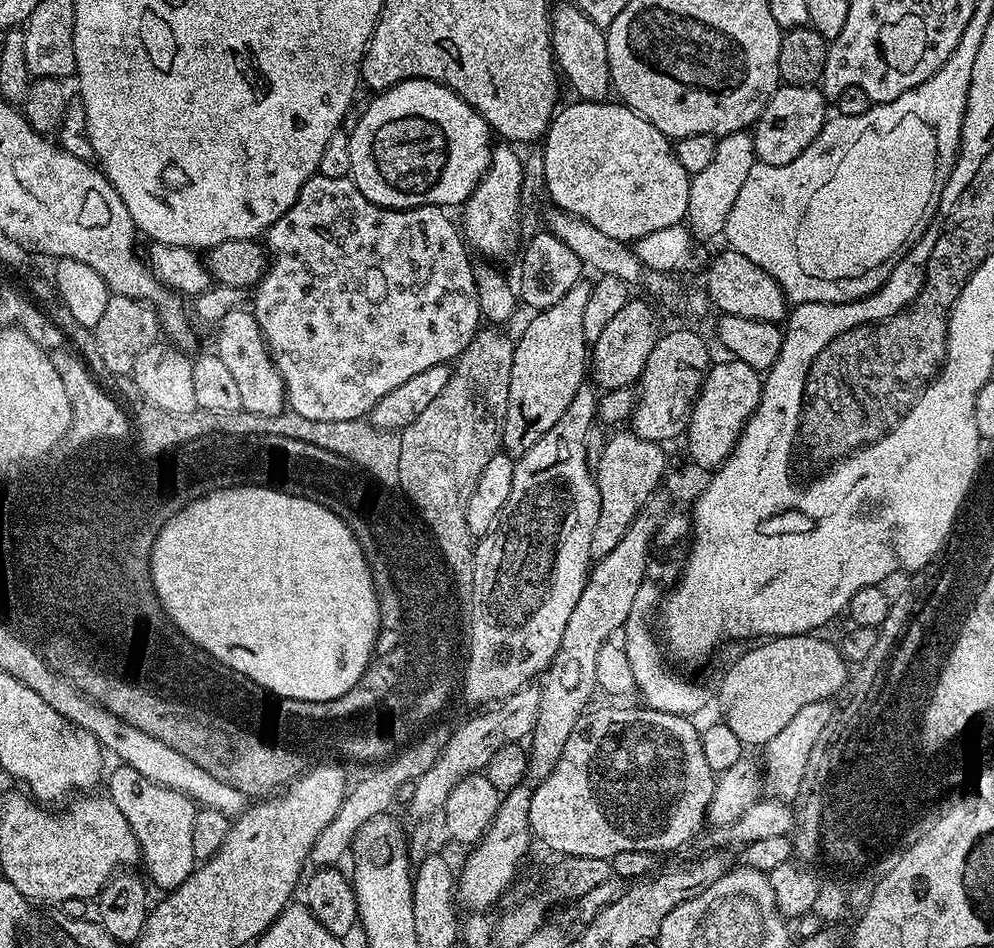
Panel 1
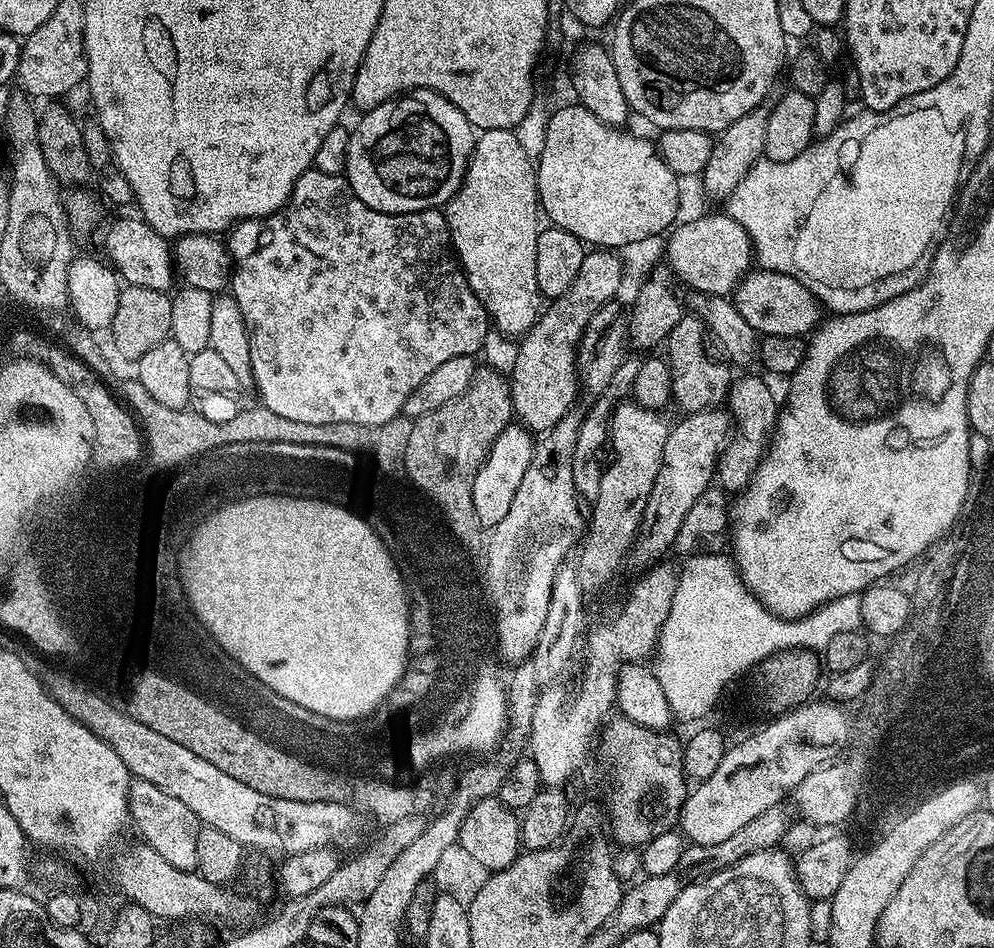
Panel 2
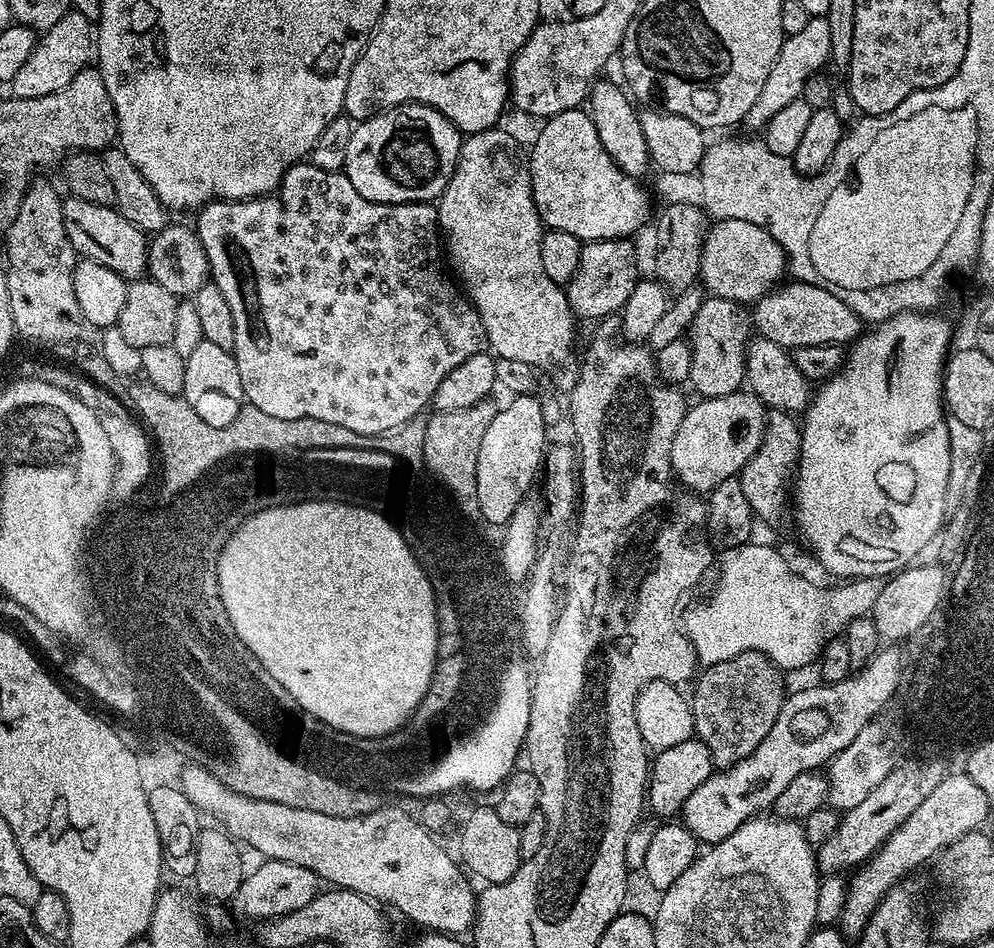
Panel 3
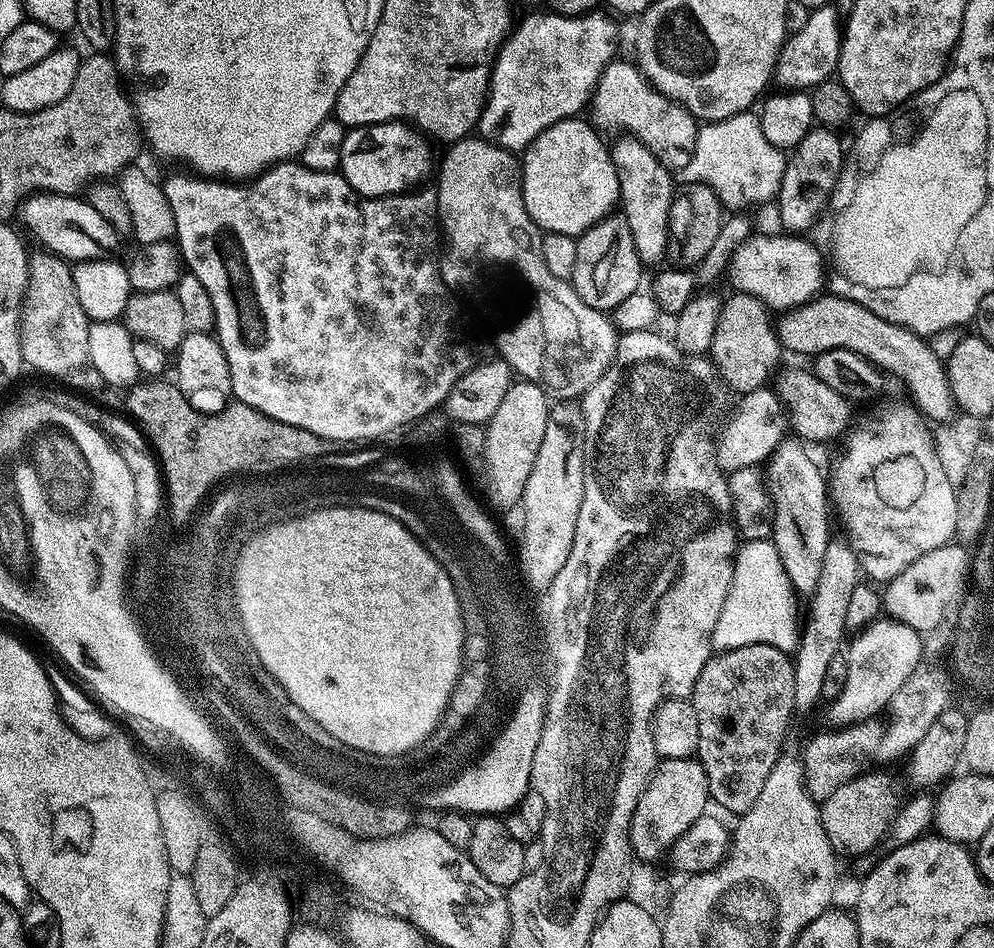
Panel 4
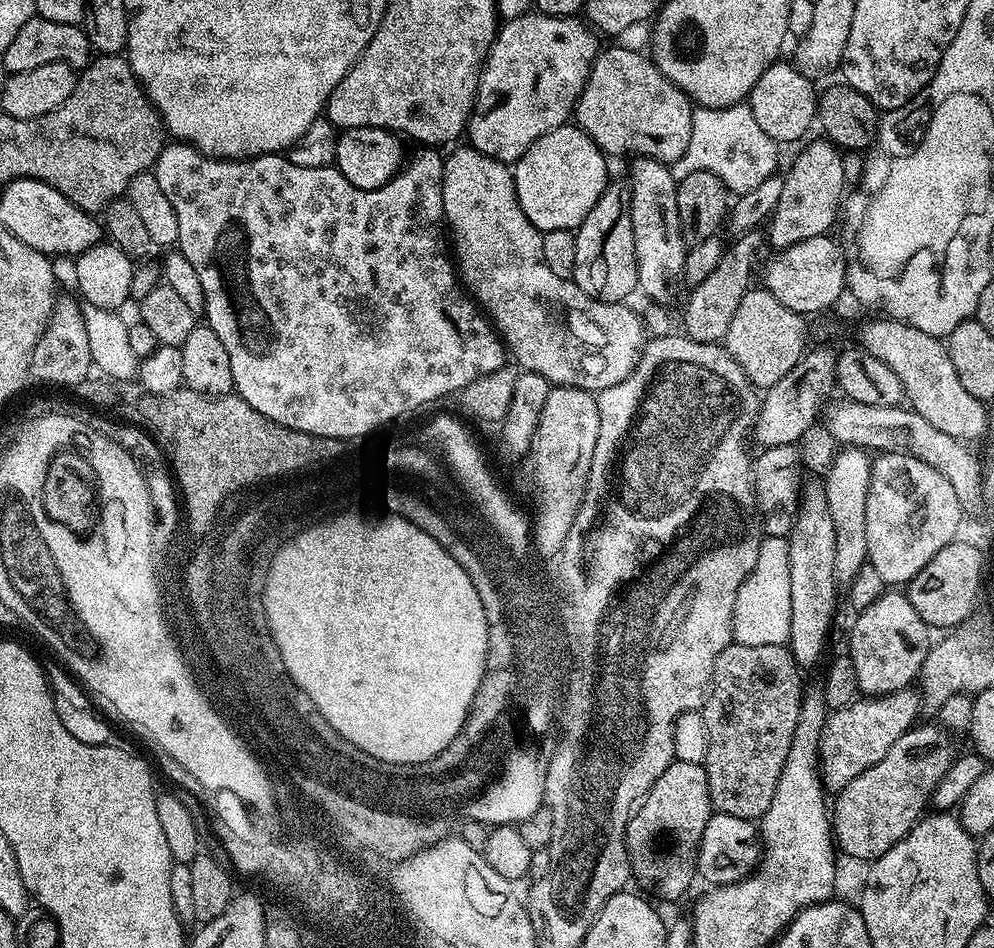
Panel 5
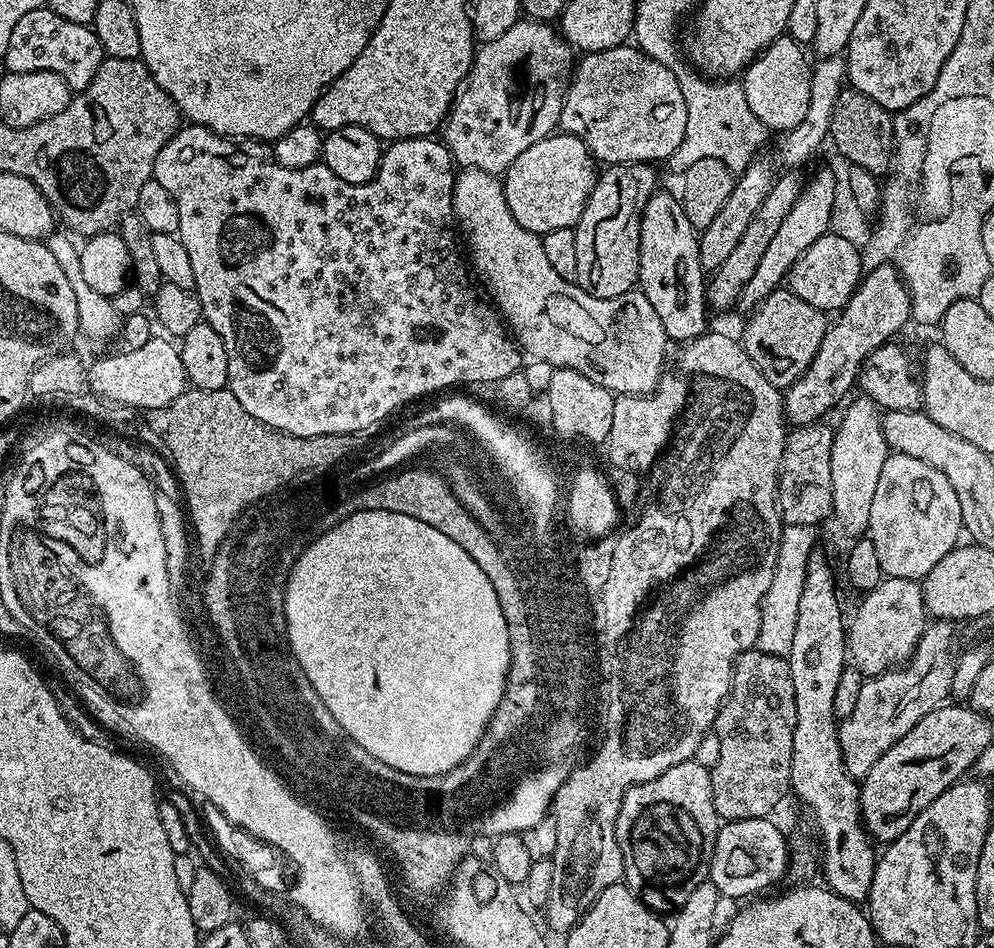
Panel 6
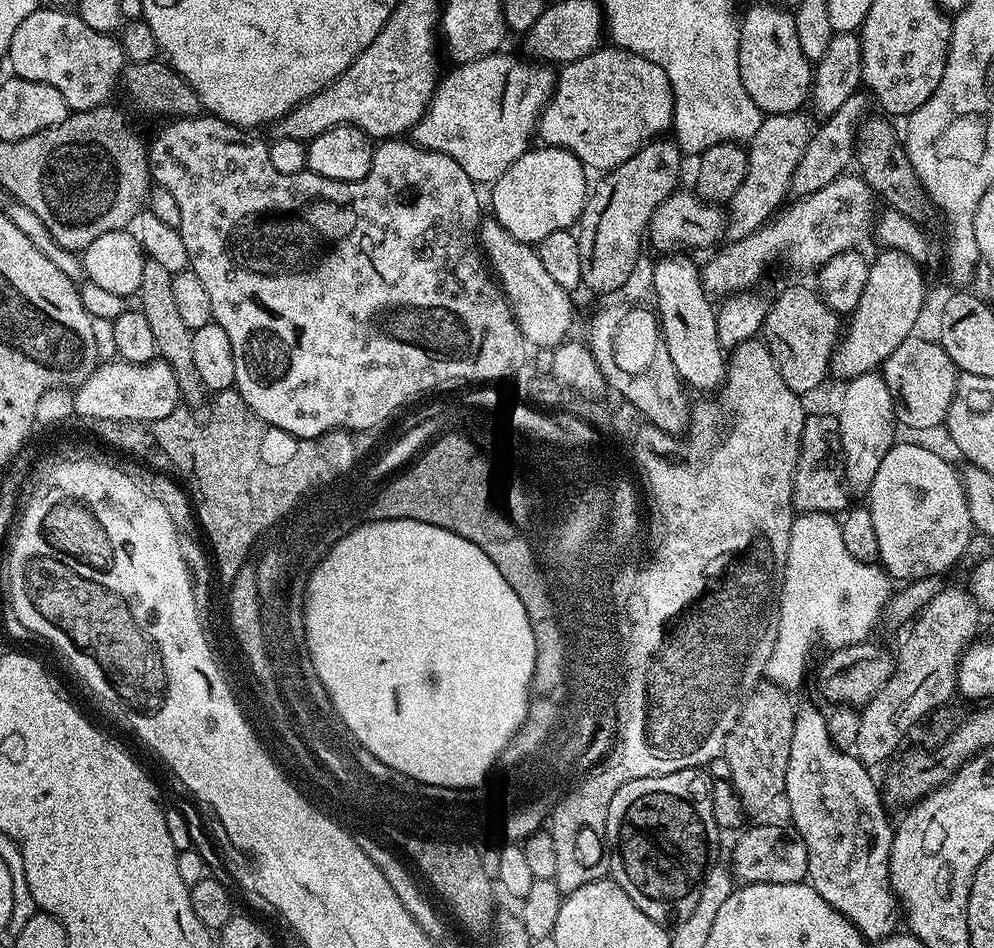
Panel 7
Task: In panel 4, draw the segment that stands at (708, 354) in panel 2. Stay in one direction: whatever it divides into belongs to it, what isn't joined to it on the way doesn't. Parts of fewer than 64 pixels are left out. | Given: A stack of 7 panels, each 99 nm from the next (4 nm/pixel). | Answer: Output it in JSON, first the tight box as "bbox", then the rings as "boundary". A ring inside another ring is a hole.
{"bbox":[710,291,782,394],"boundary":[[[733,291],[731,295],[728,301],[724,300],[720,304],[710,359],[715,364],[721,381],[733,393],[736,391],[736,394],[743,394],[769,383],[773,375],[772,367],[779,362],[782,349],[780,339],[776,336],[773,317],[768,317],[771,316],[769,309],[758,298],[745,292]]]}

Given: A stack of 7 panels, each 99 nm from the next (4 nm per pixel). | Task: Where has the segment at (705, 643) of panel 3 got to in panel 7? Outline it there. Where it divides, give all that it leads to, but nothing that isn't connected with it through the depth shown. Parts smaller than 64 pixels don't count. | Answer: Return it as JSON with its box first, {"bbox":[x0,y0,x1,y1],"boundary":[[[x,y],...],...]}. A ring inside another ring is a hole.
{"bbox":[764,513,893,690],"boundary":[[[833,513],[797,515],[792,521],[790,550],[778,589],[776,641],[764,676],[785,690],[798,687],[816,639],[828,650],[865,643],[893,592],[893,581],[879,563],[867,564],[846,550],[839,519]]]}

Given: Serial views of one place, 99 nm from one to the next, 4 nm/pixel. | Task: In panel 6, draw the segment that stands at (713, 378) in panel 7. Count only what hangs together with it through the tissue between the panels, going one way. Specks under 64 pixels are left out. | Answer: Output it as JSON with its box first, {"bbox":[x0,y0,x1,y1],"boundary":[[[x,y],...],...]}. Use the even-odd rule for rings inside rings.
{"bbox":[638,192,710,342],"boundary":[[[656,192],[643,201],[638,288],[650,306],[654,306],[654,314],[658,314],[669,341],[691,342],[704,335],[704,323],[710,312],[706,307],[706,273],[700,261],[700,238],[698,229],[690,226],[690,218],[686,218],[679,195]]]}

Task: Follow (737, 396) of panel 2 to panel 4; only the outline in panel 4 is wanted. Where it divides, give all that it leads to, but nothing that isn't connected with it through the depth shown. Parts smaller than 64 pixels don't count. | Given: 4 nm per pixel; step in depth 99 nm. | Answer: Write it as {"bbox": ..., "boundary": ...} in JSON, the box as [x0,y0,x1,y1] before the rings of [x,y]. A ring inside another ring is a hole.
{"bbox":[766,438,830,594],"boundary":[[[785,438],[775,448],[766,461],[766,491],[771,507],[774,509],[772,526],[772,545],[782,558],[782,566],[790,578],[797,593],[810,594],[818,586],[818,574],[822,574],[822,558],[826,555],[826,546],[830,539],[828,533],[828,512],[830,516],[830,484],[820,473],[814,457],[808,453],[809,445],[799,438]]]}

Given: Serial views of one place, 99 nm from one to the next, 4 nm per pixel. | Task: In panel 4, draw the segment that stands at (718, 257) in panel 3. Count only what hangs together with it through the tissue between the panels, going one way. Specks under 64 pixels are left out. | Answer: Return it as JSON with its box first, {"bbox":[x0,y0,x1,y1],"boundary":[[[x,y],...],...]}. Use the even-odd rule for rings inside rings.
{"bbox":[726,234,826,310],"boundary":[[[783,234],[784,236],[747,236],[732,252],[728,262],[726,280],[735,291],[745,292],[758,298],[769,310],[787,310],[812,299],[825,287],[826,260],[820,252],[804,240],[800,234]]]}

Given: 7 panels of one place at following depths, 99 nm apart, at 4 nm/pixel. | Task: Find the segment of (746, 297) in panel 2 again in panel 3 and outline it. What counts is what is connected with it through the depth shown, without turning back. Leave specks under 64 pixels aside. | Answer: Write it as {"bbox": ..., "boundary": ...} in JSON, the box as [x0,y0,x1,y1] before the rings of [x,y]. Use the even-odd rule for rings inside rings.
{"bbox":[750,283,861,350],"boundary":[[[781,283],[751,305],[750,324],[759,335],[770,338],[770,342],[778,342],[778,346],[789,350],[823,344],[848,346],[861,335],[860,316],[850,306],[846,306],[841,298],[836,298],[829,290],[819,288],[818,285],[788,283]]]}

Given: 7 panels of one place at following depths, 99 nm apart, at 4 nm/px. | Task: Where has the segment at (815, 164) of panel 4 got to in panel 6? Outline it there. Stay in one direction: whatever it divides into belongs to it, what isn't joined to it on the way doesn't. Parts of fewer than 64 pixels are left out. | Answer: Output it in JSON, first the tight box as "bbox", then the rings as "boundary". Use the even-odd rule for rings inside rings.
{"bbox":[739,168,836,310],"boundary":[[[820,168],[813,176],[809,175],[804,181],[804,188],[798,194],[790,214],[782,221],[782,227],[770,238],[764,257],[758,261],[758,270],[746,284],[746,290],[740,295],[739,307],[751,310],[769,296],[773,290],[785,283],[788,271],[818,242],[818,238],[829,235],[832,224],[832,211],[836,208],[836,176],[828,168]]]}

